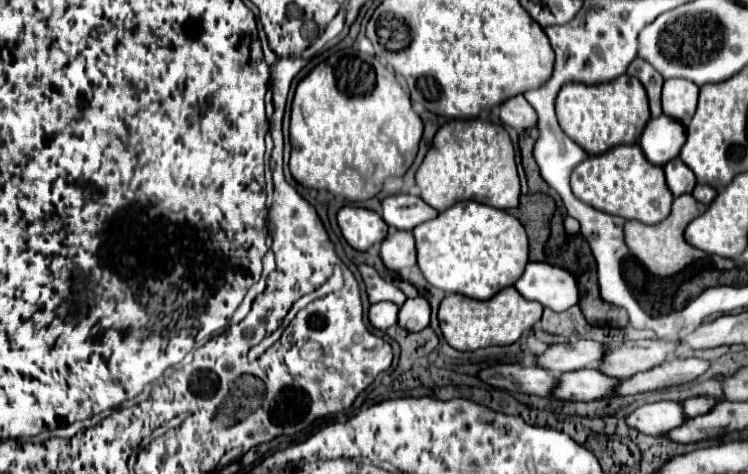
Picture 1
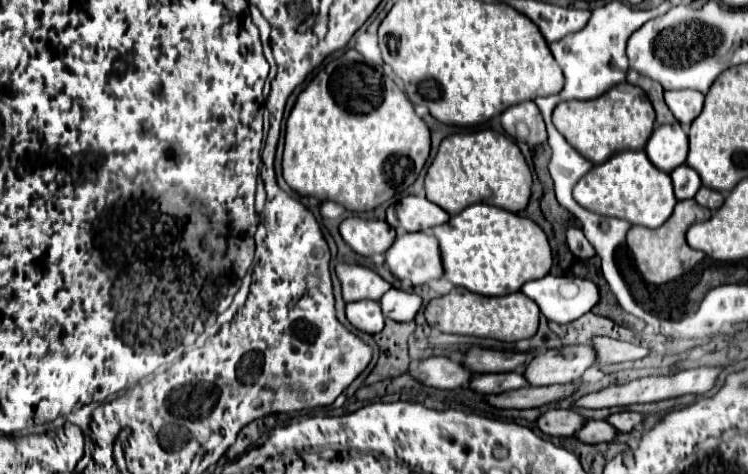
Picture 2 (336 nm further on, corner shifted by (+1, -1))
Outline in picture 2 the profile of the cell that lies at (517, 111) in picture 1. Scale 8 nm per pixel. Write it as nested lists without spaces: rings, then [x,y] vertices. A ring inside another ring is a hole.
[[[521,102],[507,108],[501,114],[501,124],[503,130],[515,140],[523,140],[533,146],[543,144],[547,140],[545,122],[535,102]]]

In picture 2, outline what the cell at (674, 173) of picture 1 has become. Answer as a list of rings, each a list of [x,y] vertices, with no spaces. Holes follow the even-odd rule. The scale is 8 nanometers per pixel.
[[[687,164],[677,166],[669,176],[671,176],[671,180],[673,180],[675,198],[677,198],[677,200],[693,198],[693,196],[697,194],[697,190],[701,188],[701,178],[699,178],[699,174],[697,174],[691,166],[687,166]]]

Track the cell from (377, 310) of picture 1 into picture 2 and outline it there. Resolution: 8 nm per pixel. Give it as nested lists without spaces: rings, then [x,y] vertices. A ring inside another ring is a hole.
[[[361,300],[361,302],[351,302],[347,304],[347,320],[361,332],[367,334],[377,334],[383,330],[383,312],[379,302],[375,300]]]

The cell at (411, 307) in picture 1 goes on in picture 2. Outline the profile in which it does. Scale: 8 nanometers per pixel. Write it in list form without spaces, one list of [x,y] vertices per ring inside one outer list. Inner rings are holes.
[[[391,288],[381,298],[383,316],[397,320],[397,322],[411,322],[415,318],[415,314],[419,312],[421,304],[423,304],[423,300],[419,294],[409,294],[409,292],[403,292],[397,288]]]

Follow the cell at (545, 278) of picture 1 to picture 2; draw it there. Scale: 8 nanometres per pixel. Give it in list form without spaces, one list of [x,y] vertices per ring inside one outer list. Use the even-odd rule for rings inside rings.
[[[547,274],[543,278],[537,278],[537,280],[531,280],[531,282],[523,284],[521,292],[539,306],[541,314],[547,320],[553,320],[553,322],[559,322],[559,324],[567,324],[567,322],[577,320],[579,316],[587,314],[599,300],[597,286],[591,280],[575,278],[575,276],[553,276],[553,274]]]

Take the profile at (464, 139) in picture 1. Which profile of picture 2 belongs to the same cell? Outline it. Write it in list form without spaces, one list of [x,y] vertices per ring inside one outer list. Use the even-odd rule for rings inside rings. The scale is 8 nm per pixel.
[[[479,130],[447,136],[425,176],[427,200],[455,216],[469,204],[491,204],[521,212],[531,196],[531,172],[517,144],[501,132]]]

